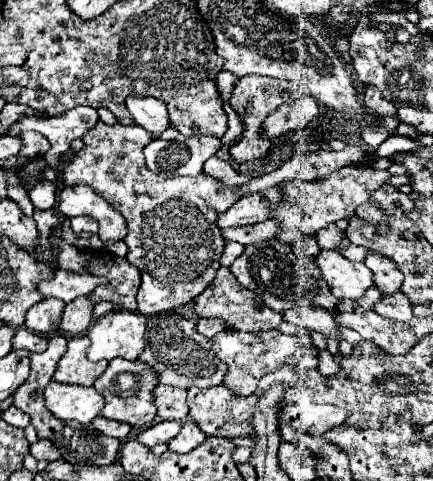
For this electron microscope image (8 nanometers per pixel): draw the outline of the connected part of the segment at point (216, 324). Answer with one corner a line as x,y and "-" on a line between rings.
214,317
212,318
201,318
199,319
197,325
197,331
208,338
213,338
216,333
220,331
224,331
226,329
226,325
224,325
224,321
216,321

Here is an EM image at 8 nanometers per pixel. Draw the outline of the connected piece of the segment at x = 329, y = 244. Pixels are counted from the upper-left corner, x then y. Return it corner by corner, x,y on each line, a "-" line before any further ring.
328,225
326,229
320,229
316,233
320,249
336,249
340,245
342,237
344,237
344,231
338,231
336,225

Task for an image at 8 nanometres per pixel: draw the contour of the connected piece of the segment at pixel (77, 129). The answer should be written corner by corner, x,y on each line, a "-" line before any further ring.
76,107
68,113
62,113
60,117
22,117
16,125
10,127
10,135
20,135
26,129
38,131
46,135
46,139
52,145
49,156
44,156
47,165
55,169
60,159
68,153
70,143
74,139
80,139
86,131
94,129
98,123
98,113
92,107

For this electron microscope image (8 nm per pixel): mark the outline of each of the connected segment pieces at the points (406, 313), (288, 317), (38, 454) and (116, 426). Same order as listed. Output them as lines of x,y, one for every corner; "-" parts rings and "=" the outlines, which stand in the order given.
396,291
392,295
384,295
378,303
374,303
372,309
376,313
380,313
382,317
388,317
394,321
410,321
412,319
412,305
410,305
408,297
400,291
=
298,305
298,307
288,309
288,313
282,313
282,315
284,315
284,321
288,321
292,325
300,325
302,323
304,327
310,327
310,329
326,335
326,337
340,339
340,333
336,331
334,321
332,321
332,313
326,311
326,309
=
36,441
34,445
30,445
30,455
34,455
38,461
60,459
60,451
50,441
=
96,417
92,421
92,427
108,437
116,437
116,439
126,439
128,433
130,433
130,425
128,423
120,423
120,421
112,421
112,419
106,419
106,417

